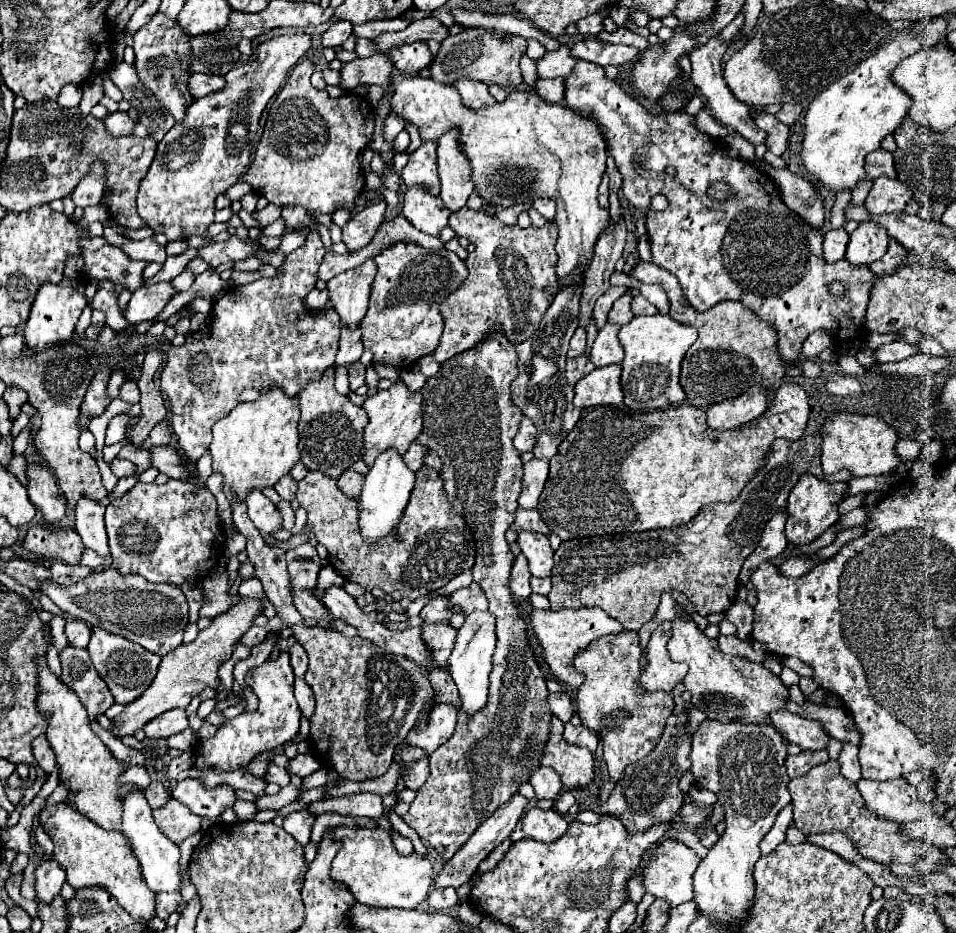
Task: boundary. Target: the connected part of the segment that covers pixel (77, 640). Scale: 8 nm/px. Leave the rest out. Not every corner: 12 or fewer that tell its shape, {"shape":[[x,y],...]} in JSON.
{"shape":[[67,620],[69,646],[87,648],[91,628],[81,620]]}

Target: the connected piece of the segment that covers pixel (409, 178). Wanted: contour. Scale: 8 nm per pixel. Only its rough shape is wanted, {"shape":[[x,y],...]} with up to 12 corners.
{"shape":[[425,142],[401,172],[401,182],[439,196],[437,142]]}

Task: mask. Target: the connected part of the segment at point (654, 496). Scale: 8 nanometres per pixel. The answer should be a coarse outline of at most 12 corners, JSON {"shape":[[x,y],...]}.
{"shape":[[809,398],[706,428],[691,404],[591,408],[537,510],[561,540],[735,502]]}

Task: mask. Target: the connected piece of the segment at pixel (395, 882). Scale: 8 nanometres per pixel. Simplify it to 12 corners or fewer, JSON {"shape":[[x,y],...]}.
{"shape":[[337,826],[329,876],[355,902],[411,910],[431,862],[381,828]]}

